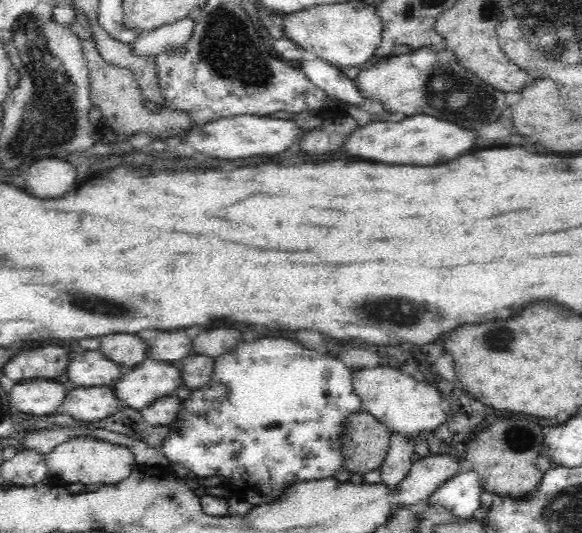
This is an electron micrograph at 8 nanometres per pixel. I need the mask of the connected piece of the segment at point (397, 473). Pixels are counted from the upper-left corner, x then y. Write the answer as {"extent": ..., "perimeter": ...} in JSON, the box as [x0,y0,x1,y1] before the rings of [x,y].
{"extent":[379,433,417,486],"perimeter":[[[391,433],[388,453],[379,469],[382,483],[395,486],[410,473],[413,464],[410,457],[417,442],[413,437]]]}

